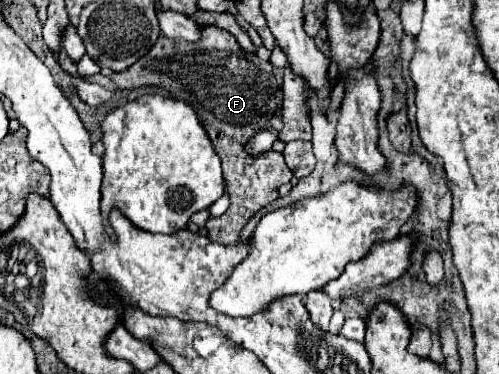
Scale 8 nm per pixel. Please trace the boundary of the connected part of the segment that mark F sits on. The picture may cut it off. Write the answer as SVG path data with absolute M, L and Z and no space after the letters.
M206 25L198 43L160 37L152 51L148 51L124 73L112 73L110 77L94 75L88 77L88 81L100 83L106 89L162 85L174 99L186 101L196 111L198 119L208 131L210 141L214 143L214 149L222 157L222 169L226 179L224 189L230 197L228 211L220 217L210 217L206 223L208 239L212 241L220 241L222 245L236 243L248 219L262 207L274 203L278 199L278 187L292 179L292 171L284 163L282 153L270 149L264 155L254 157L246 151L250 137L266 129L268 121L278 109L278 81L272 75L272 63L262 61L258 55L242 51L236 37L220 27Z

